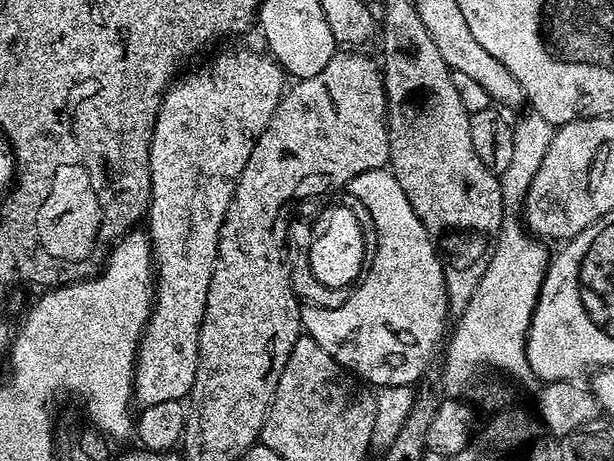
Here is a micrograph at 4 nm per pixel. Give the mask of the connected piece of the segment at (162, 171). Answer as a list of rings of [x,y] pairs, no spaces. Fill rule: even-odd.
[[[236,48],[233,52],[218,53],[205,68],[189,76],[181,75],[164,93],[156,112],[150,146],[152,203],[146,217],[154,257],[154,303],[152,317],[144,327],[140,348],[136,351],[134,385],[135,403],[144,408],[158,402],[183,401],[194,386],[194,374],[200,361],[200,331],[206,314],[206,294],[214,278],[222,222],[226,210],[230,210],[238,178],[242,178],[246,162],[250,162],[250,150],[254,150],[254,142],[258,142],[262,130],[270,126],[270,118],[274,118],[274,110],[286,91],[284,69],[271,55],[261,52]]]

